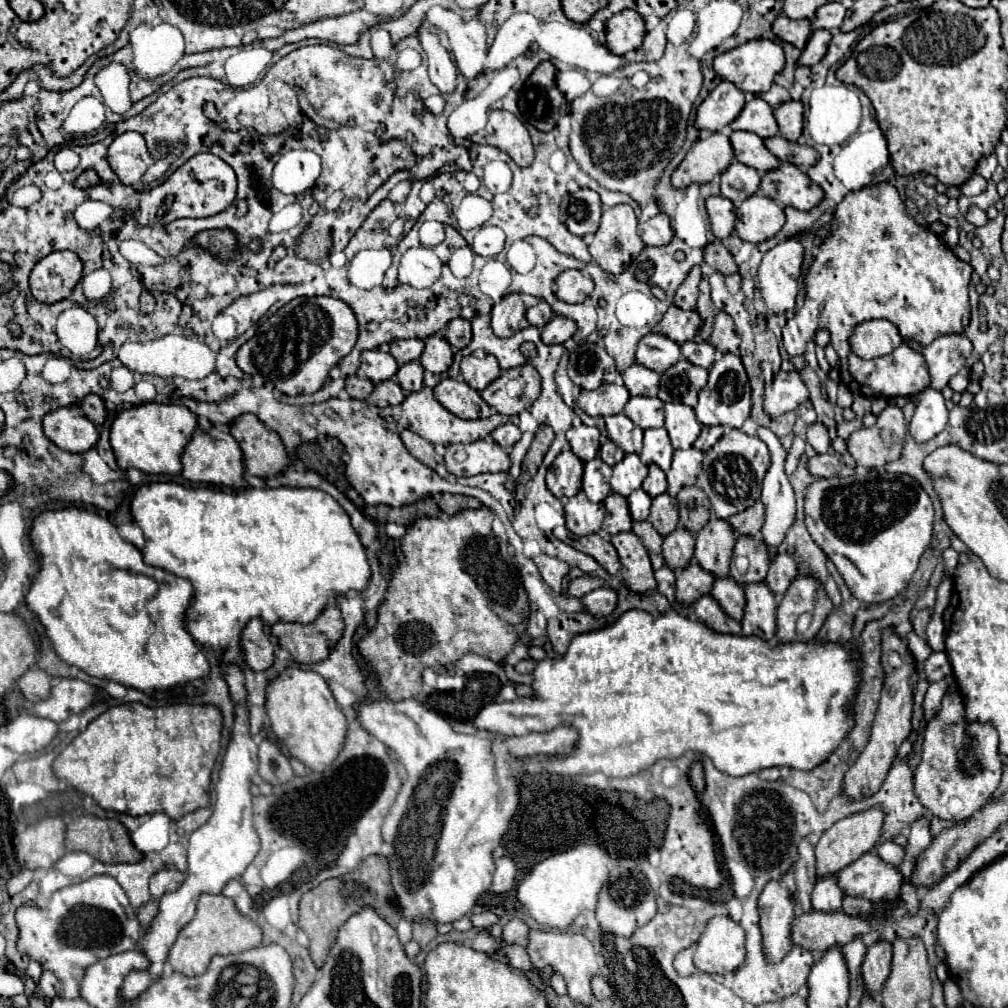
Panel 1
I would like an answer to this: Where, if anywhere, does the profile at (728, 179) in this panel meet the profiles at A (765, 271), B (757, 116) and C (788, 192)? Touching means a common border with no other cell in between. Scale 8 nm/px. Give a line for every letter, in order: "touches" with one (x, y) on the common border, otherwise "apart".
A: apart
B: apart
C: touches (759, 183)

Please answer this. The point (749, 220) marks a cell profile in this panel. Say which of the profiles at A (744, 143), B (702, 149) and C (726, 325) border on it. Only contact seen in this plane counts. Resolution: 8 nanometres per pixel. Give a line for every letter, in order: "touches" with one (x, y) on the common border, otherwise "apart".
A: apart
B: apart
C: apart

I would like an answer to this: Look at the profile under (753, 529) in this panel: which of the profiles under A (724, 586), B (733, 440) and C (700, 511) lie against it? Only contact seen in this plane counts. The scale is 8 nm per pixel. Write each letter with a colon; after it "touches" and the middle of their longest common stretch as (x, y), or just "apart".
A: apart
B: touches (743, 509)
C: apart

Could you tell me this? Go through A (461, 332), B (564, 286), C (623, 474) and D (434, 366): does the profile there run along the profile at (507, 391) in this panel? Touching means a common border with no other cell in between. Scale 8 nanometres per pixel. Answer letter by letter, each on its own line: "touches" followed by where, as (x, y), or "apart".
A: apart
B: apart
C: apart
D: apart

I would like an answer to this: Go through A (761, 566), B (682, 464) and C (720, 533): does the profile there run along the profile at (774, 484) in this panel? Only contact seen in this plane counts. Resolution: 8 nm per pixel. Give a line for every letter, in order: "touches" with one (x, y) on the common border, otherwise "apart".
A: touches (765, 543)
B: apart
C: apart

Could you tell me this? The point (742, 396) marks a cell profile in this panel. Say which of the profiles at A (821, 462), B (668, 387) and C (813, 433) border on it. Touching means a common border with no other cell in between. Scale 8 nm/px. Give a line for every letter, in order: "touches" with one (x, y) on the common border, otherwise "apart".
A: apart
B: touches (702, 388)
C: apart

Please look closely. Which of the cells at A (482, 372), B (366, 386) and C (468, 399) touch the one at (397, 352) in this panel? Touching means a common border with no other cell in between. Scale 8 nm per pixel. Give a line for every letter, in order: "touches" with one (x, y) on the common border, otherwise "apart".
A: apart
B: apart
C: apart

